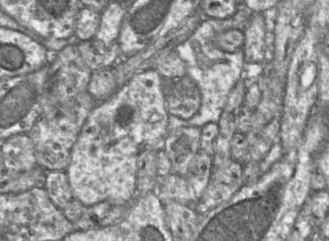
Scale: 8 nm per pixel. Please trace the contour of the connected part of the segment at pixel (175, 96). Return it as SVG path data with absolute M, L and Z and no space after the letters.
M185 75L168 82L163 79L163 93L169 115L188 120L197 113L201 105L201 94L192 78Z

